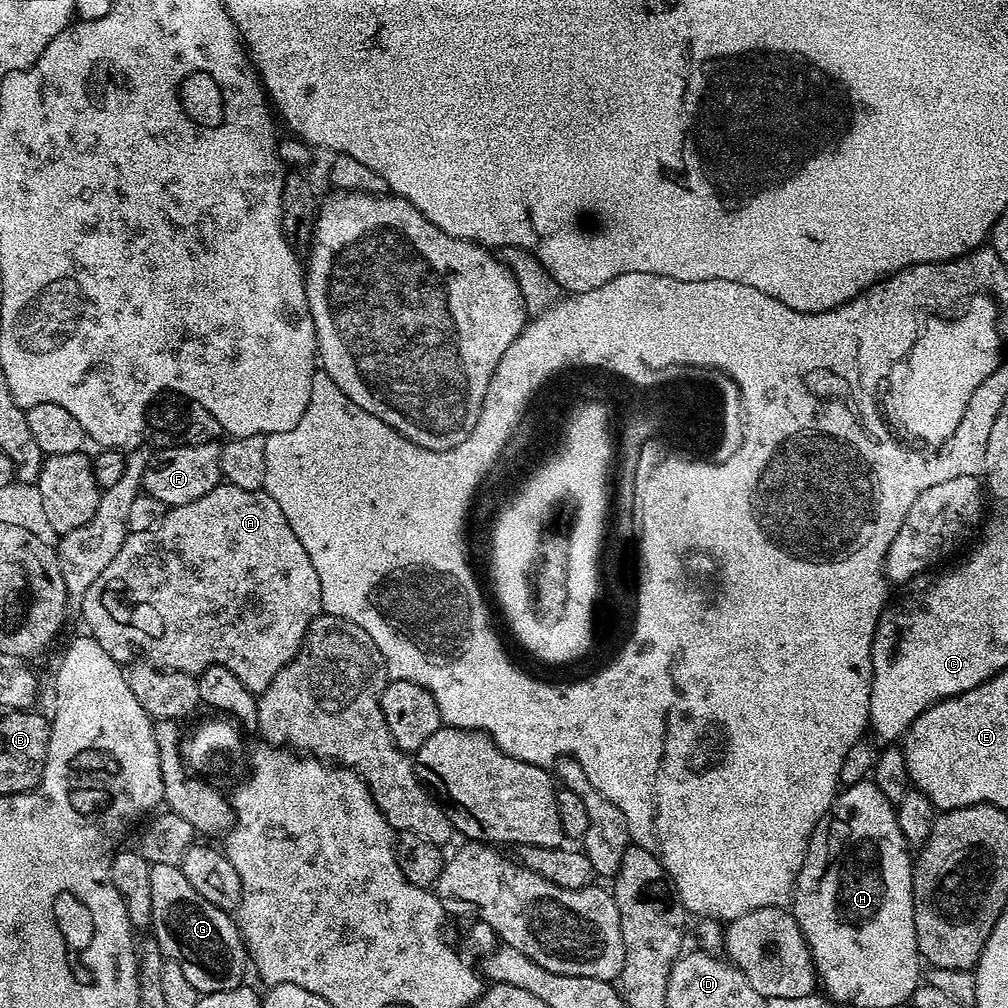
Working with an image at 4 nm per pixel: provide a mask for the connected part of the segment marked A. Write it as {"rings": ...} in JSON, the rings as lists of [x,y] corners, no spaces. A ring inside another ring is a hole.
{"rings":[[[221,482],[217,488],[210,490],[210,494],[202,494],[194,502],[186,502],[177,508],[168,508],[164,516],[154,526],[146,530],[129,532],[128,537],[122,542],[122,550],[114,554],[114,562],[94,578],[94,586],[86,590],[84,601],[78,606],[79,611],[84,611],[84,624],[87,635],[92,636],[114,658],[116,663],[124,666],[137,659],[136,652],[141,652],[143,659],[149,664],[165,669],[169,672],[190,672],[201,674],[213,664],[220,664],[230,670],[242,685],[249,691],[259,694],[274,682],[274,674],[282,670],[296,654],[306,630],[312,625],[314,617],[322,612],[322,586],[318,582],[318,570],[314,570],[314,562],[310,562],[310,554],[302,550],[302,542],[298,542],[298,534],[290,530],[290,522],[286,522],[286,514],[282,514],[278,502],[270,498],[270,494],[263,490],[242,490],[242,486],[234,486]]]}

